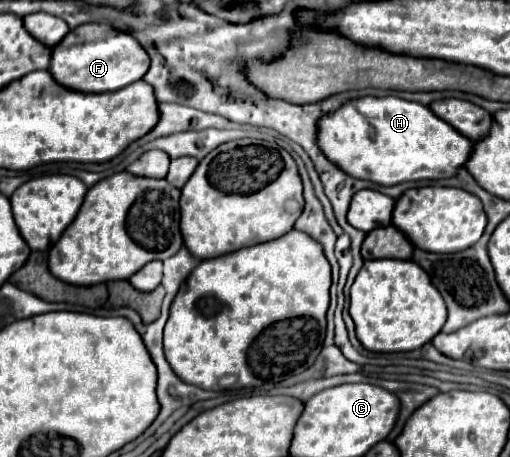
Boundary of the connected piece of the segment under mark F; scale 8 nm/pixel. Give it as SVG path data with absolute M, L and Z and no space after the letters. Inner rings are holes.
M122 34L108 40L94 40L84 44L64 44L52 48L52 62L50 62L50 74L54 80L70 90L88 92L88 94L102 94L102 92L114 92L120 90L136 80L140 80L146 70L150 68L150 58L146 50L140 46L136 38L130 34Z

